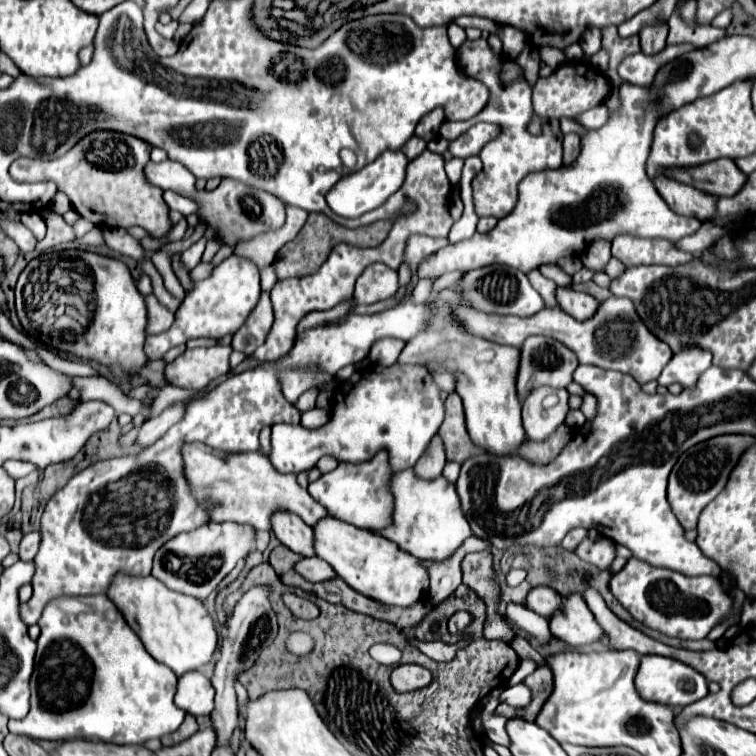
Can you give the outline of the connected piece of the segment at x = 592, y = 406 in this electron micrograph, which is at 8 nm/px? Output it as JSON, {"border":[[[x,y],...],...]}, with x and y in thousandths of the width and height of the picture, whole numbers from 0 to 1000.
{"border":[[[775,520],[770,522],[770,536],[767,536],[767,544],[775,549],[775,554],[783,554],[788,549],[788,525]]]}

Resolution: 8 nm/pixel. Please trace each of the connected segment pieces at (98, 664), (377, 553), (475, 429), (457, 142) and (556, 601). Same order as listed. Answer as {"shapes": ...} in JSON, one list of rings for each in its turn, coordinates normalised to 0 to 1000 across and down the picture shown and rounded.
{"shapes":[[[[116,787],[116,790],[74,790],[69,792],[61,803],[58,811],[50,821],[53,827],[53,843],[50,843],[50,861],[48,861],[48,880],[45,880],[45,890],[42,890],[42,901],[40,901],[40,911],[42,911],[42,935],[40,943],[26,951],[11,954],[11,964],[13,970],[21,972],[37,972],[42,978],[63,978],[63,980],[87,980],[87,978],[132,978],[132,980],[146,980],[153,985],[188,985],[196,978],[212,978],[214,972],[230,970],[241,954],[243,954],[243,940],[235,938],[230,933],[230,917],[233,917],[233,901],[235,896],[228,890],[228,885],[222,885],[220,880],[212,880],[206,872],[201,872],[188,848],[180,843],[180,837],[169,829],[169,824],[164,821],[161,811],[153,806],[153,800],[140,790],[140,787]]],[[[429,684],[423,694],[413,697],[413,702],[418,737],[437,745],[444,761],[479,787],[505,795],[511,800],[540,803],[556,795],[566,782],[566,758],[556,747],[556,739],[529,729],[519,716],[442,684]]],[[[601,382],[593,390],[595,393],[590,398],[571,398],[582,411],[582,419],[577,417],[577,435],[563,435],[545,446],[529,467],[526,480],[569,483],[569,493],[598,493],[603,499],[601,517],[614,533],[616,565],[624,583],[640,591],[646,599],[677,602],[696,581],[688,552],[688,528],[683,522],[683,488],[688,480],[688,462],[675,456],[656,456],[651,451],[640,451],[638,446],[614,440],[608,430],[593,430],[593,409],[603,409],[603,403],[611,401],[611,393]]],[[[630,163],[627,168],[622,168],[614,179],[608,179],[606,184],[601,184],[595,189],[595,202],[601,208],[616,210],[624,205],[632,205],[635,197],[653,184],[656,179],[661,179],[661,168],[651,165],[651,163]]],[[[712,774],[709,779],[698,782],[698,787],[696,787],[696,803],[725,819],[735,806],[743,803],[743,790],[733,779]]]]}

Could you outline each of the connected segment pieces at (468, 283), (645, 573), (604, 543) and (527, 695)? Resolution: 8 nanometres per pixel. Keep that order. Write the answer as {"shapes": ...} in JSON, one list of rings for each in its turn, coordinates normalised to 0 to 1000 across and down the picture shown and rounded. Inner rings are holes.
{"shapes":[[[[646,351],[638,356],[619,358],[616,366],[606,374],[611,382],[616,398],[627,403],[627,409],[640,414],[659,414],[659,417],[685,417],[685,419],[701,419],[709,411],[714,411],[720,403],[720,396],[714,388],[701,377],[698,366],[688,361],[688,356],[677,356],[669,351]]],[[[831,739],[825,753],[815,758],[807,769],[807,779],[812,790],[831,806],[831,811],[852,824],[860,832],[868,832],[884,843],[897,843],[897,845],[931,845],[944,827],[950,827],[968,806],[968,792],[960,787],[952,776],[952,769],[947,763],[907,763],[902,758],[886,755],[886,753],[868,753],[854,747],[852,742],[844,739]]],[[[802,710],[788,713],[788,716],[772,713],[772,716],[759,726],[759,731],[762,731],[767,739],[788,747],[791,753],[802,753],[802,750],[810,747],[810,742],[812,742],[812,716],[810,716],[810,713],[802,713]]],[[[685,903],[685,906],[677,906],[677,909],[667,911],[661,922],[667,922],[667,930],[672,930],[677,935],[685,935],[685,938],[693,935],[693,933],[701,933],[701,927],[704,927],[704,917],[693,903]]]]}

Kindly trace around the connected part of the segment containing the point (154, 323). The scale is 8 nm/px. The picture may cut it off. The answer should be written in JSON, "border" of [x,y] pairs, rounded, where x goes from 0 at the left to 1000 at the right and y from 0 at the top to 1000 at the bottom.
{"border":[[[204,390],[193,393],[193,409],[196,409],[196,430],[193,430],[196,443],[214,440],[225,435],[225,430],[230,427],[230,417],[217,403],[212,403]]]}

